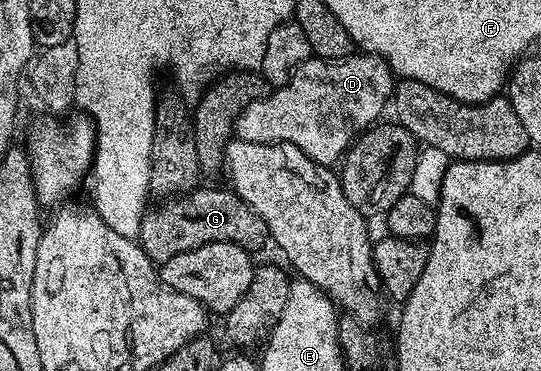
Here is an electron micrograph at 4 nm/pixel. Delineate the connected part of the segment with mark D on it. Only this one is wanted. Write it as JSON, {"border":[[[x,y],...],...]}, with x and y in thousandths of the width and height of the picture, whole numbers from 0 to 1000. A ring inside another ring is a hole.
{"border":[[[651,146],[636,156],[636,162],[591,162],[588,156],[577,156],[555,178],[538,208],[536,221],[523,237],[510,237],[503,245],[499,259],[471,270],[445,305],[440,318],[434,321],[433,364],[440,375],[453,383],[482,383],[484,388],[540,388],[558,404],[571,426],[579,426],[579,437],[599,447],[619,447],[628,439],[630,423],[647,402],[652,380],[658,375],[660,361],[669,358],[680,340],[691,337],[695,326],[702,321],[701,313],[708,299],[717,299],[719,272],[725,267],[730,229],[734,224],[734,208],[725,194],[719,175],[708,164],[702,151],[688,151],[684,146]]]}

